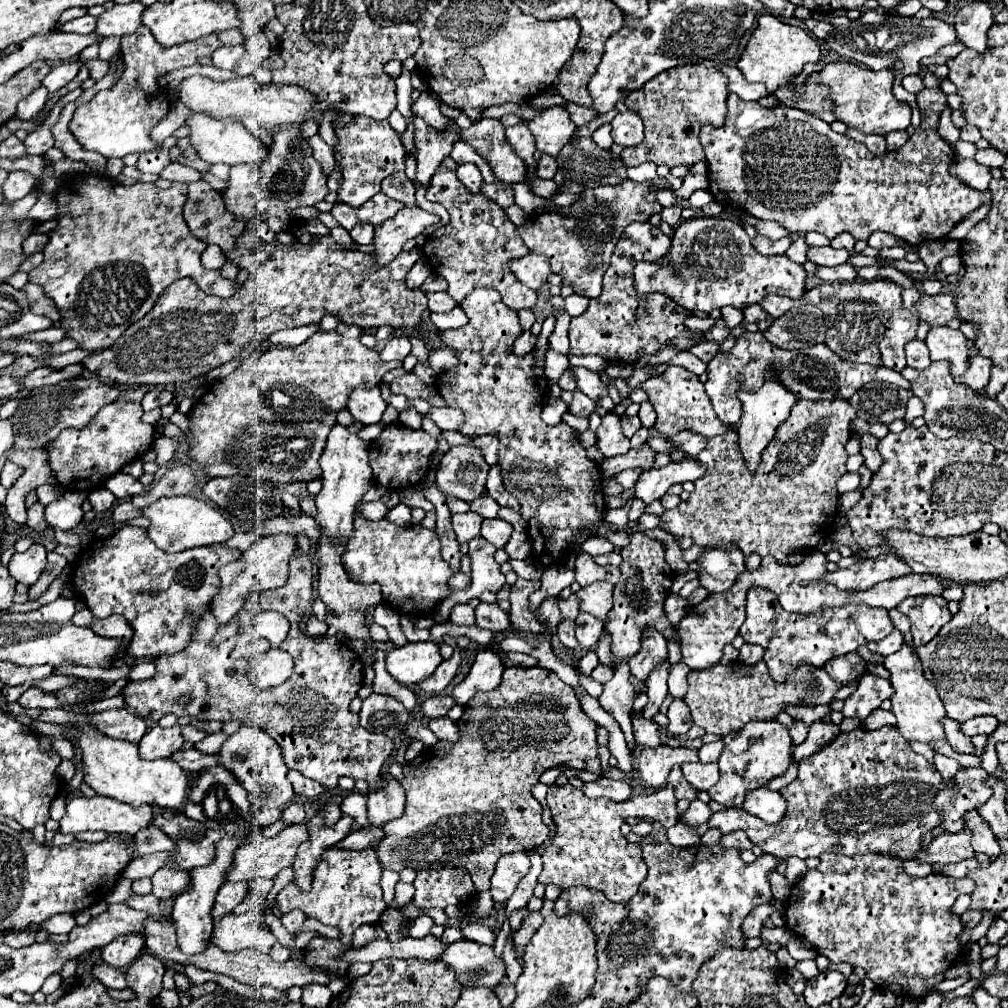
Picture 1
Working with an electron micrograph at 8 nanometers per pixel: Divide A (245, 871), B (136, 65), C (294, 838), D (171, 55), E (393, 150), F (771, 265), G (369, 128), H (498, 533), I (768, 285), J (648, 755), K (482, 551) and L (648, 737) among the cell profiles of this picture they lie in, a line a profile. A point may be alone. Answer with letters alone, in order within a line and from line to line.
A C
B D
E G
F I
H
J
K
L

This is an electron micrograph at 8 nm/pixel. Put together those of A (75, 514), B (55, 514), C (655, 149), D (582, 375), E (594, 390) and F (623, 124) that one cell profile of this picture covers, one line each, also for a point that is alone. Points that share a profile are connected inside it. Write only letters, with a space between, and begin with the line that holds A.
A B
C
D E
F

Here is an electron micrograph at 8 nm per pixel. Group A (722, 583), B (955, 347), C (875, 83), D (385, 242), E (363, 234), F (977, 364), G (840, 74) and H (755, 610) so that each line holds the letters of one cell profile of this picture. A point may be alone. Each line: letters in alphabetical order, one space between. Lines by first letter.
A
B
C G
D
E
F
H

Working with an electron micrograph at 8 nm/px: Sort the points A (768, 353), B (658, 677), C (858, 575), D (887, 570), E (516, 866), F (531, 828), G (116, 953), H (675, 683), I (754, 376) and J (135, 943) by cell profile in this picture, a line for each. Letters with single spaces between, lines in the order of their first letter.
A I
B
C D
E
F
G J
H

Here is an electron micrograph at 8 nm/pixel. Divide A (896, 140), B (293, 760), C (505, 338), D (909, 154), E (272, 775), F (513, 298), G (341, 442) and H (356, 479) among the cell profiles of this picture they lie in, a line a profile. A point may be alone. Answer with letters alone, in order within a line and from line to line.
A
B
C
D
E
F
G H

